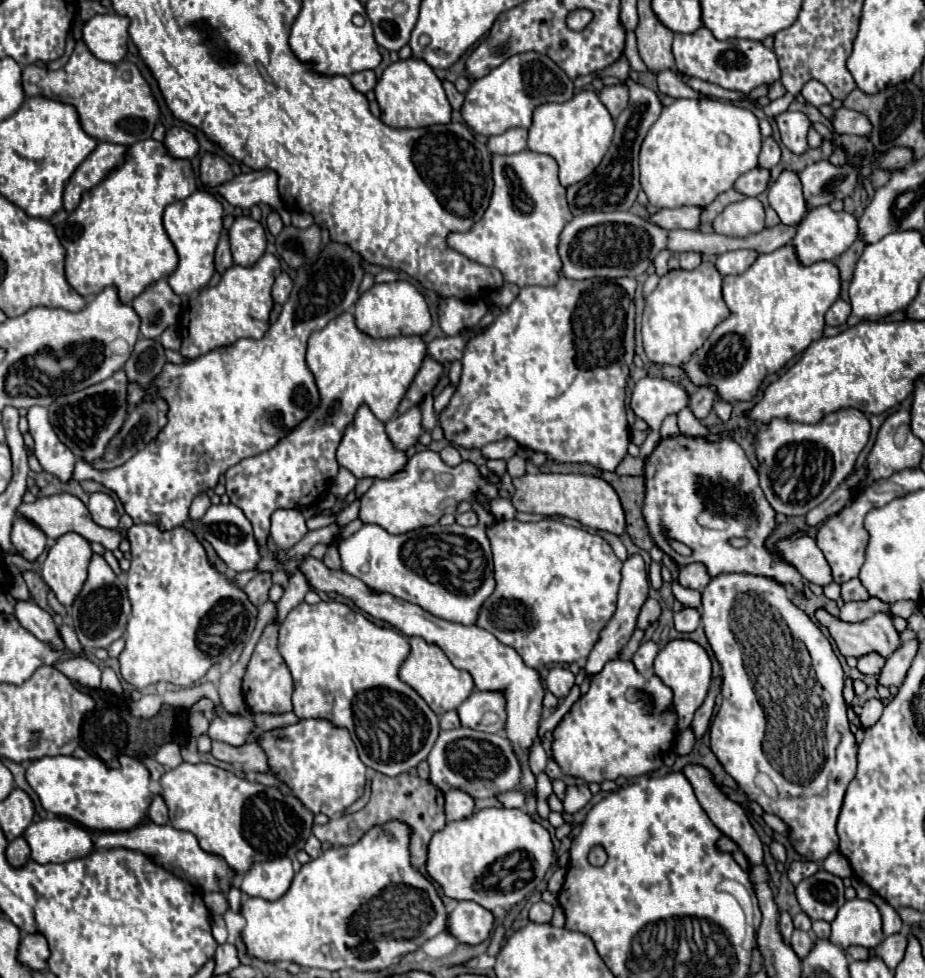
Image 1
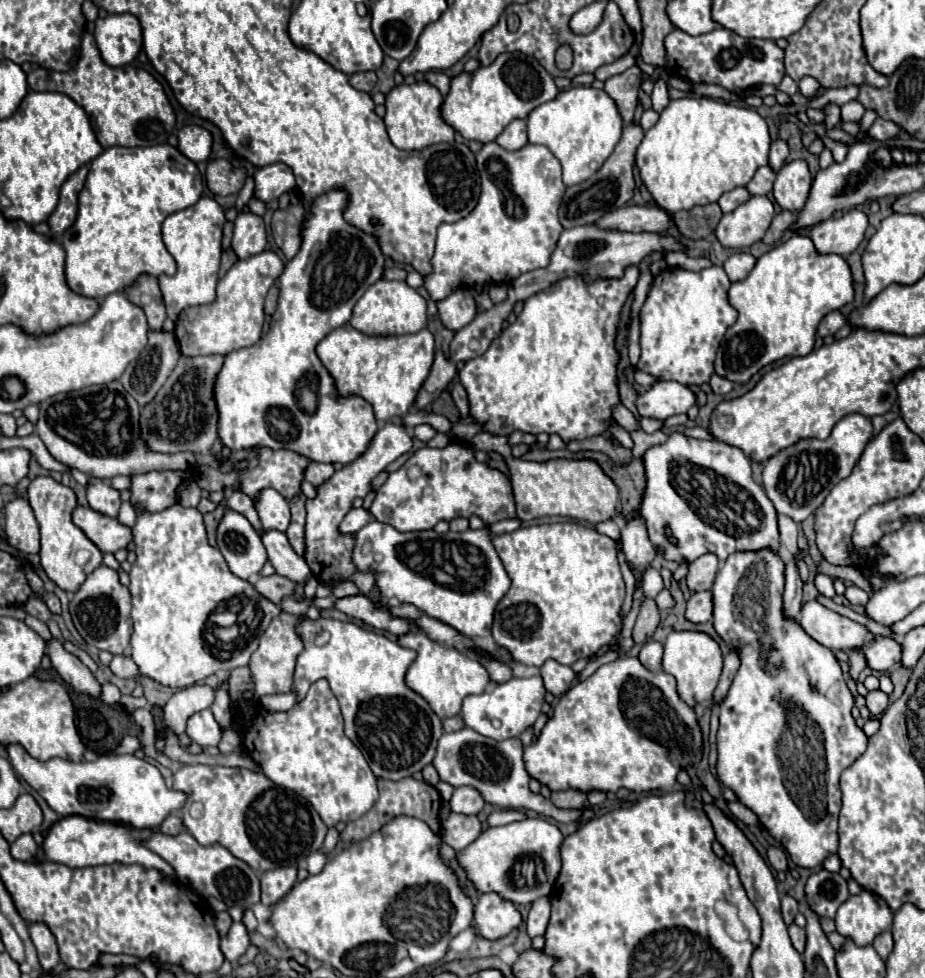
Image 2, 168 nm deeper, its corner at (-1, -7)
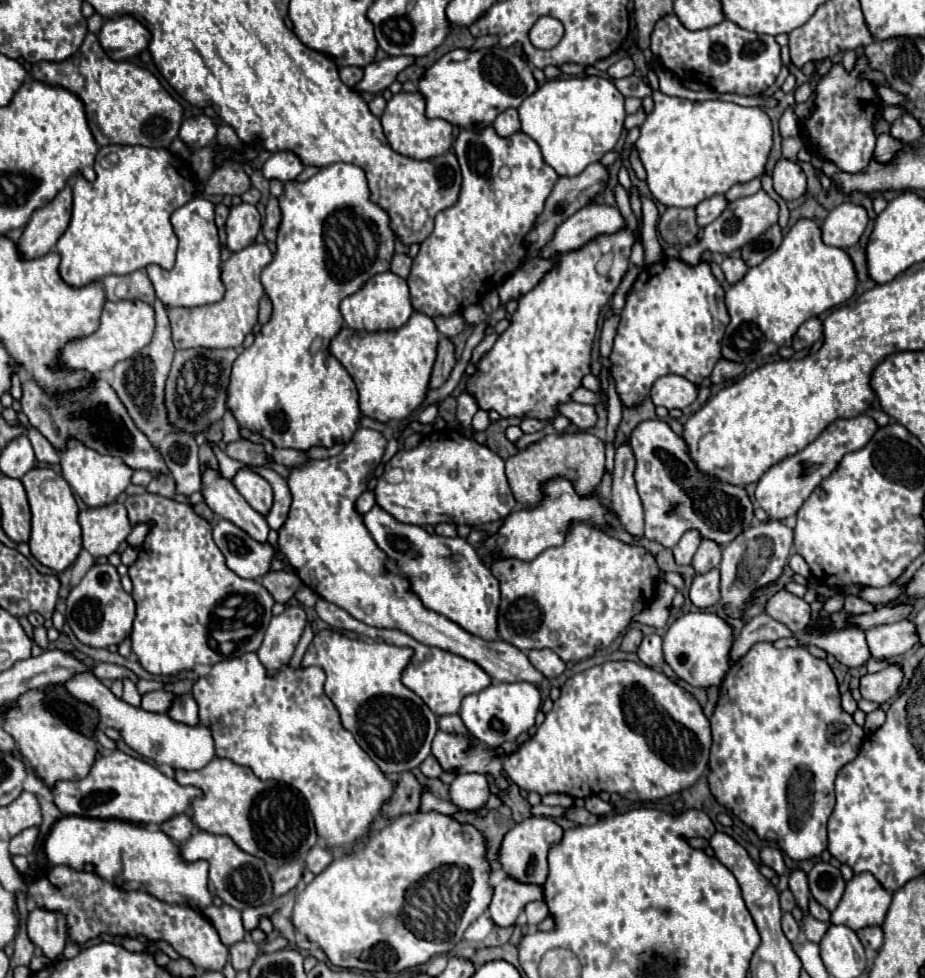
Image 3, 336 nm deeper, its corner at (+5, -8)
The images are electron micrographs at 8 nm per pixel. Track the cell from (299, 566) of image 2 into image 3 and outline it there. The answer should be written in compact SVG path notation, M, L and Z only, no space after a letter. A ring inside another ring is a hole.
M206 471L202 475L202 495L206 505L222 519L228 519L242 531L246 531L254 541L268 543L270 527L262 515L258 515L238 489L216 471Z

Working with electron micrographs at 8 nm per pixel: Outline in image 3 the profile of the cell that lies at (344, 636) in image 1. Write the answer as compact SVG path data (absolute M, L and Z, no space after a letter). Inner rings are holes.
M324 629L314 635L306 655L302 657L302 667L318 665L324 669L324 691L336 705L342 719L342 727L354 735L356 743L370 755L370 759L374 759L374 763L382 769L384 775L394 775L420 767L420 763L430 755L430 743L438 731L438 717L414 691L404 687L400 681L400 675L408 665L412 653L414 651L410 647L396 647L384 641L350 639L338 631Z

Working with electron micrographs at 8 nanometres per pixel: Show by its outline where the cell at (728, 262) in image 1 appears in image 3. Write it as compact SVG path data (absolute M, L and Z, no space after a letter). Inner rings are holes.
M726 257L726 259L722 261L722 271L724 271L726 281L728 281L730 285L734 285L736 281L740 281L740 279L746 275L748 265L746 265L740 257Z

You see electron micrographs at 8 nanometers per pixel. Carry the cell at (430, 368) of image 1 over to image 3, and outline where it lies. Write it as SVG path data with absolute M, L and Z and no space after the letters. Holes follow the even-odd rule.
M442 337L440 343L438 343L438 357L436 357L436 363L434 363L434 369L432 369L432 377L430 377L430 389L438 389L446 383L454 363L456 363L454 345L450 343L450 339Z

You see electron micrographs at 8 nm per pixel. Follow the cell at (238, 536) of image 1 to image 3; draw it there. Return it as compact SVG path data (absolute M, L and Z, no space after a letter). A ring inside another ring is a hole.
M220 519L214 527L214 543L226 557L226 565L244 579L260 579L270 571L270 559L274 557L272 547L250 539L234 523Z

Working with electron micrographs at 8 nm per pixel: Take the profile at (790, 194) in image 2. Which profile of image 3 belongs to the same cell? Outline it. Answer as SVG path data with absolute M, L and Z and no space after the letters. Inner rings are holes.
M780 159L772 171L774 191L784 199L792 201L806 193L806 175L796 161Z

